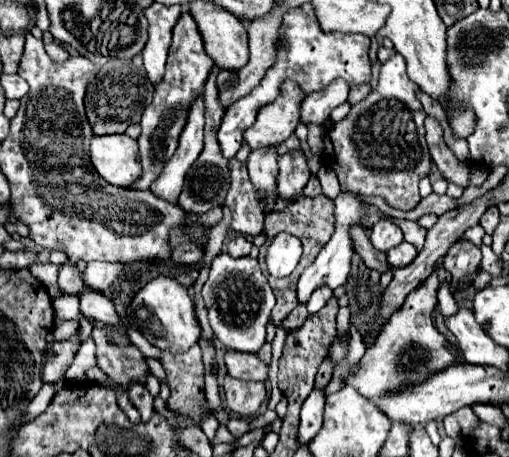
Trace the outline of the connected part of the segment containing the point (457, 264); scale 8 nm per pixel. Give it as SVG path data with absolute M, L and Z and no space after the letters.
M459 238L443 256L443 268L451 272L455 280L473 274L479 268L479 264L481 264L481 250L463 238Z

